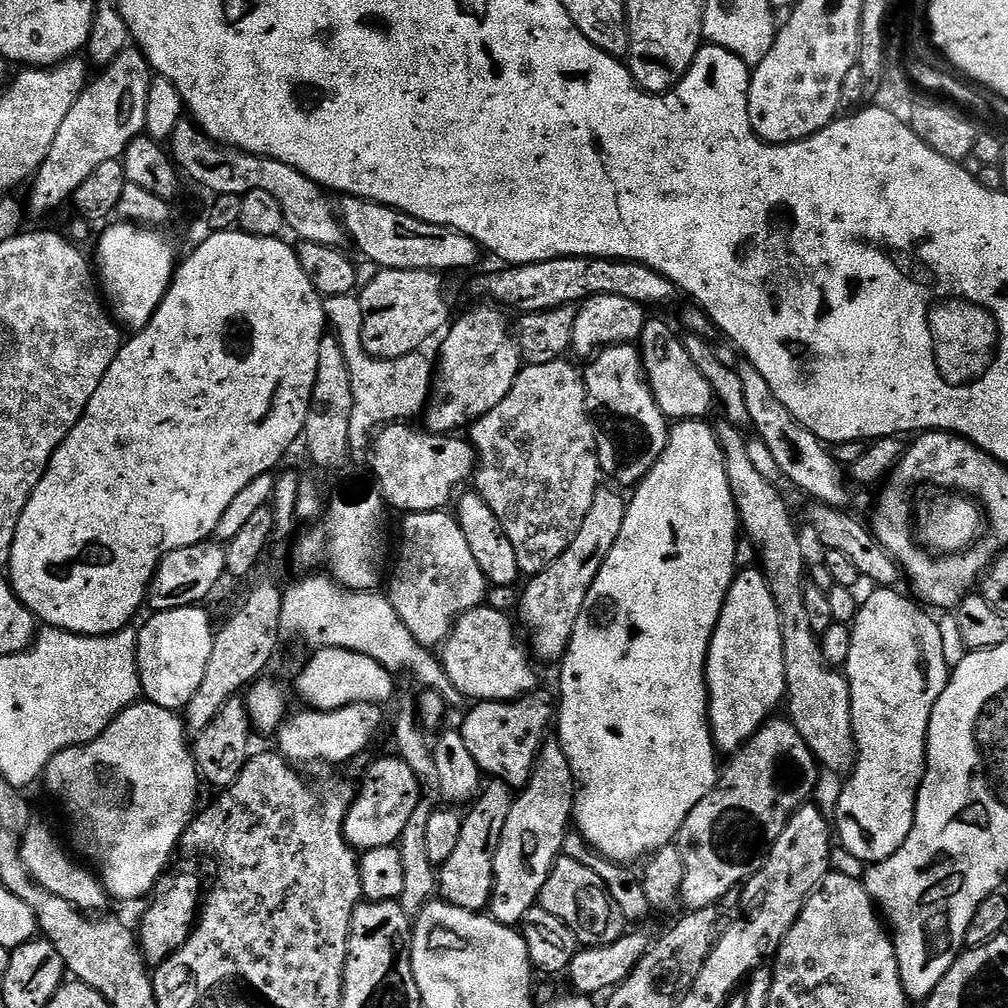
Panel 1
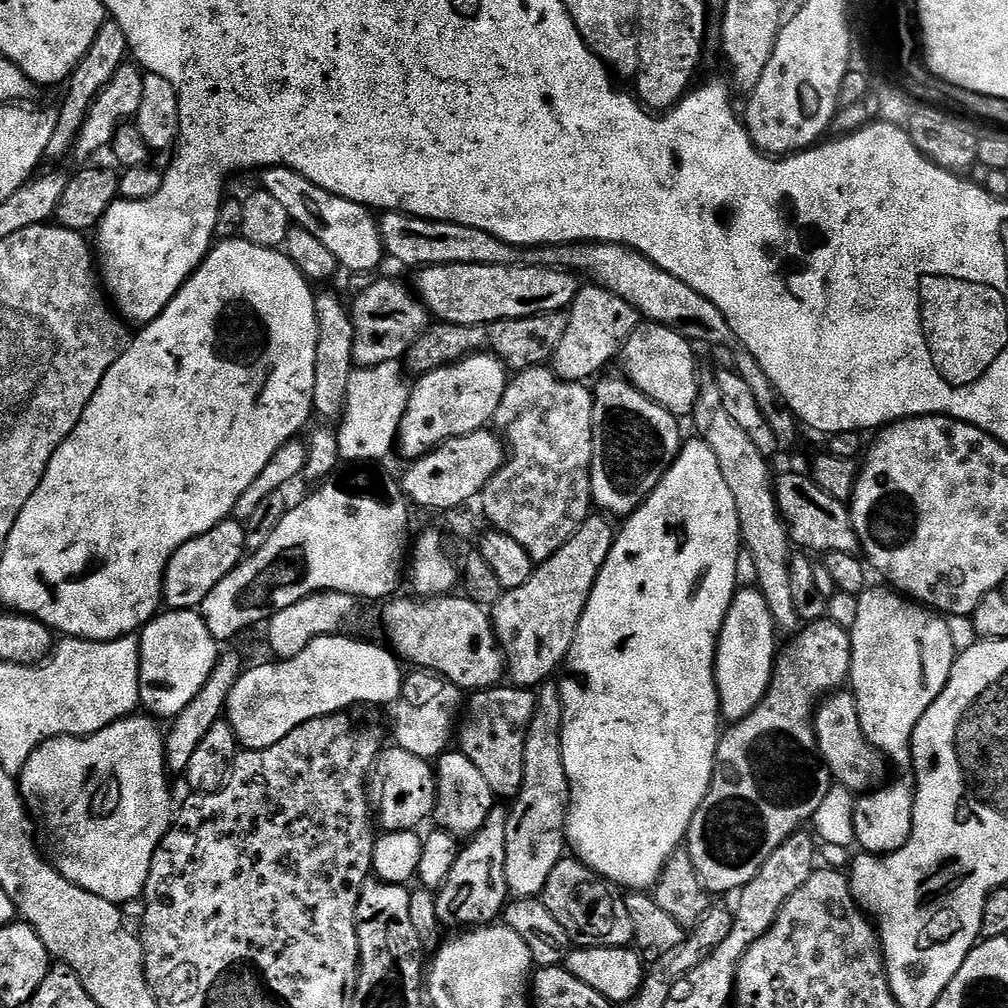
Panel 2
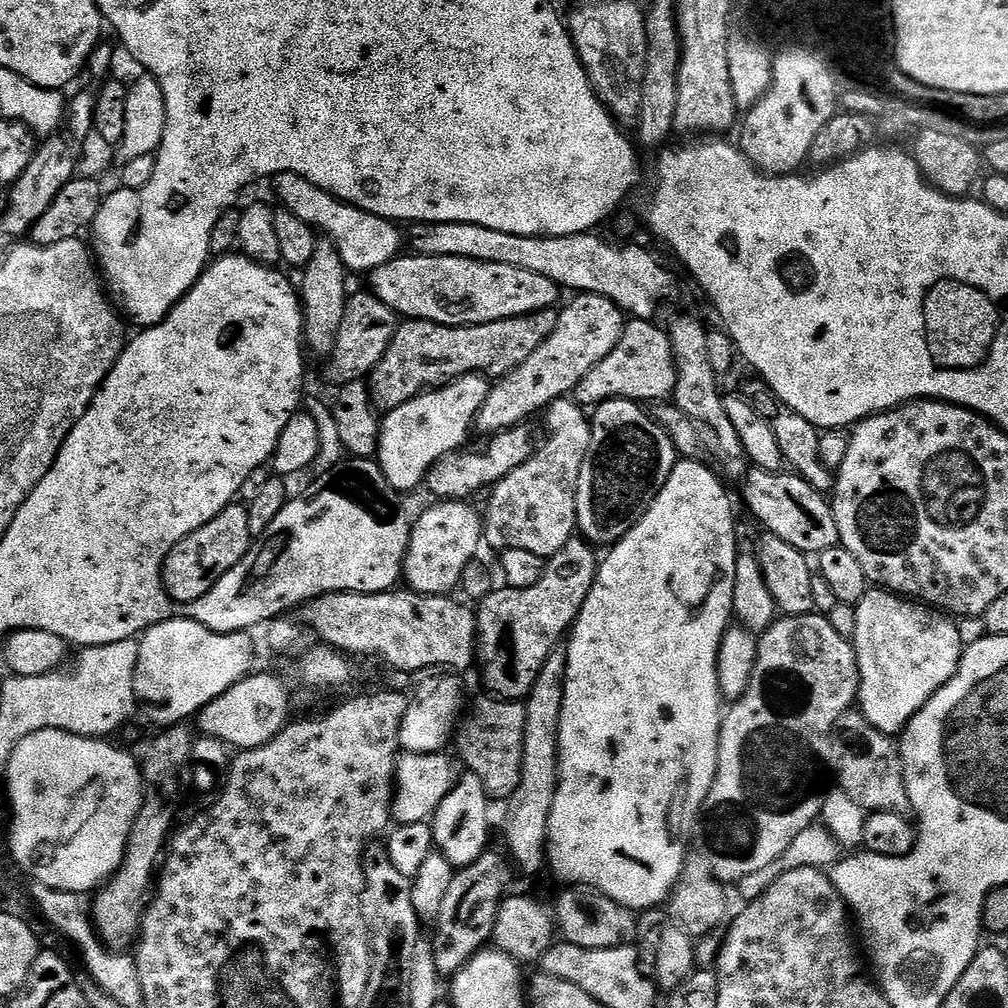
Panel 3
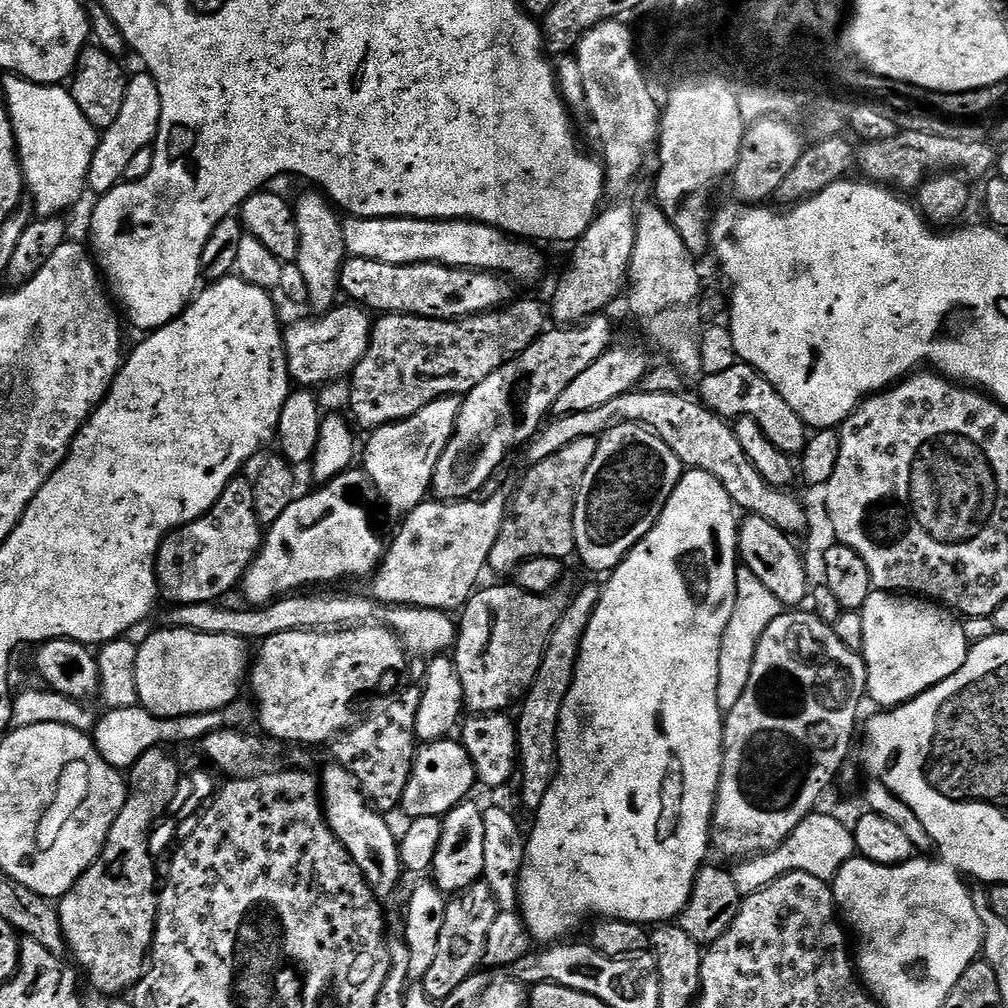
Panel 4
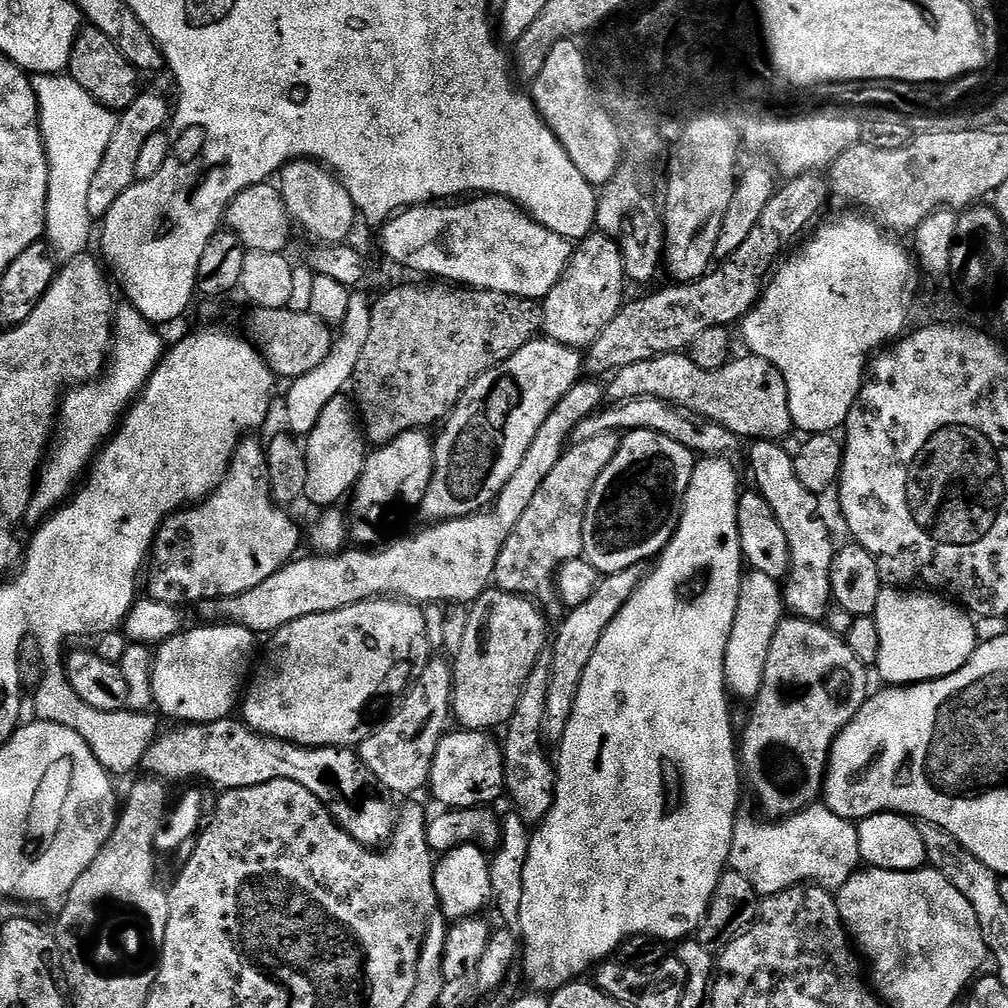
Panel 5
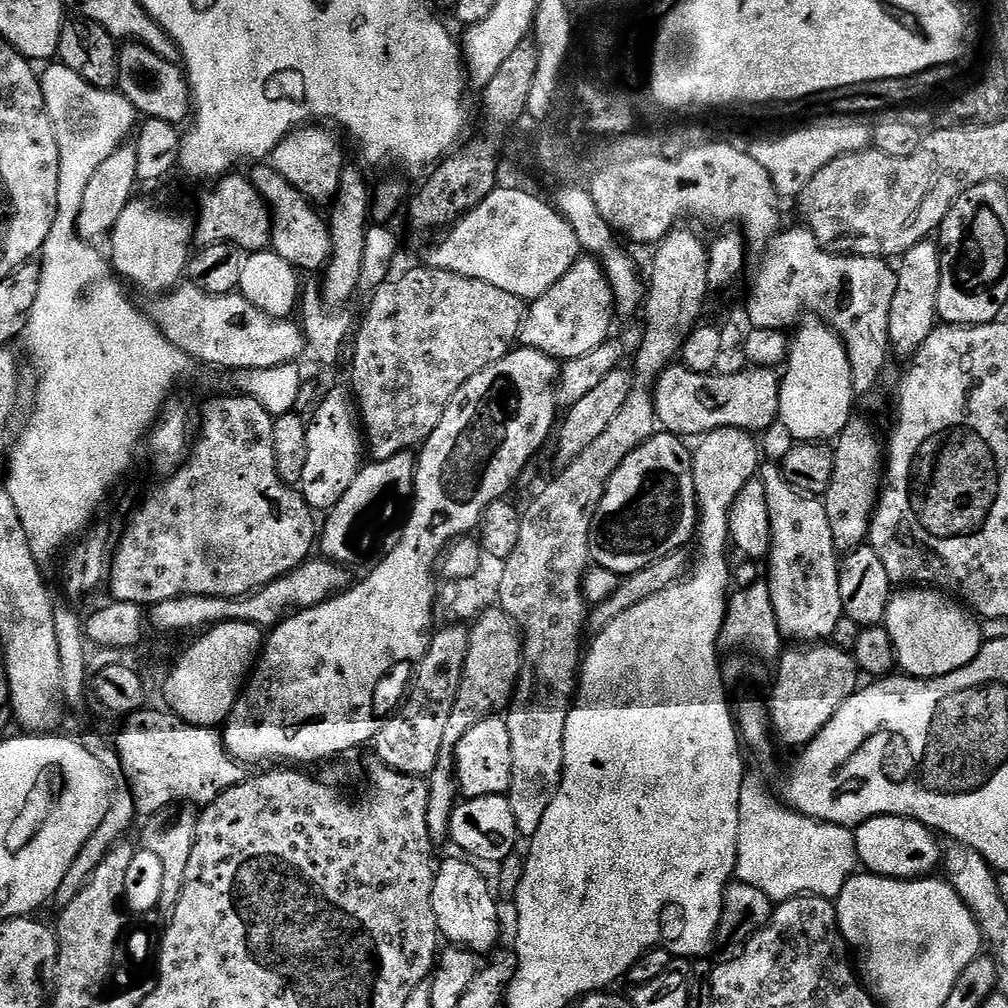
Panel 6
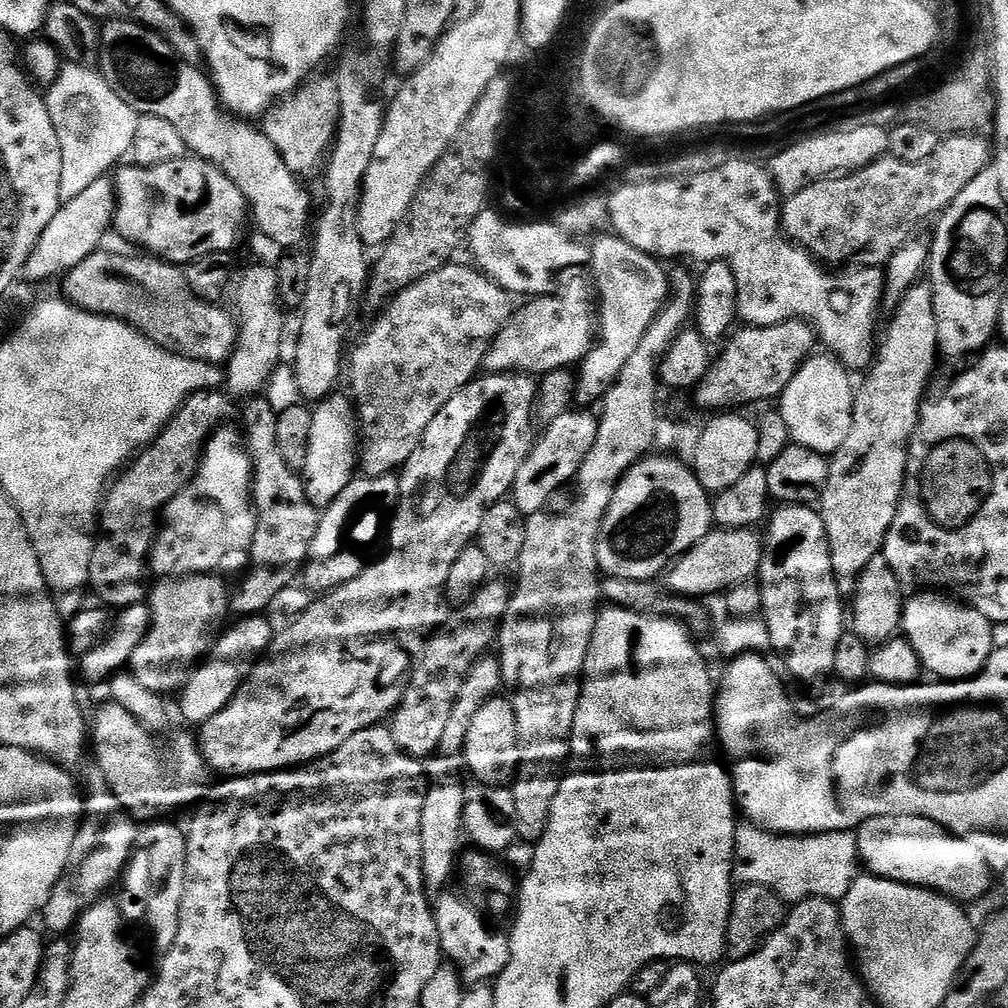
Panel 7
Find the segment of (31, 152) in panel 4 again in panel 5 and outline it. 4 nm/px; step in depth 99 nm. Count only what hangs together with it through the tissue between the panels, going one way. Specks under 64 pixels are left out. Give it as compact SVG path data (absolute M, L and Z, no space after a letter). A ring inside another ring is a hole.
M36 74L31 77L32 90L36 95L36 105L40 110L40 133L44 139L44 149L48 155L48 193L46 194L45 214L44 214L44 236L46 243L57 257L71 258L74 256L83 256L89 251L88 239L93 239L94 228L92 232L92 224L94 218L88 209L88 195L90 194L90 182L94 182L94 174L98 174L98 166L102 166L102 158L106 158L106 146L110 146L110 138L114 138L114 130L118 119L117 113L108 108L104 104L98 103L94 98L90 98L90 94L86 94L86 90L82 90L82 86L78 86L78 82L74 82L72 77L67 74L57 74L54 76L45 76Z

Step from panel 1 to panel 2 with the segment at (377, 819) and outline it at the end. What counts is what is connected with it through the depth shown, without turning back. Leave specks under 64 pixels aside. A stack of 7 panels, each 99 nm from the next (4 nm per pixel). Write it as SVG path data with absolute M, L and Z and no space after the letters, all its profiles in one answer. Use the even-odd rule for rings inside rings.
M397 746L385 747L381 751L374 769L375 779L380 779L380 808L378 804L378 824L384 832L410 832L419 829L424 819L436 810L436 769L427 759L415 757L406 749Z

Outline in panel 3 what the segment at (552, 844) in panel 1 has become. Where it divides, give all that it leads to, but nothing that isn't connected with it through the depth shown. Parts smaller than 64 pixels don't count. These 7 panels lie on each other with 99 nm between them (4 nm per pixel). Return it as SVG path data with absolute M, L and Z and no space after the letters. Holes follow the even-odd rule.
M557 650L546 658L534 686L528 691L524 709L526 710L526 732L522 742L522 778L518 790L507 801L508 817L504 820L504 840L512 860L532 876L546 864L548 846L548 823L550 810L554 806L554 794L560 782L560 747L558 730L564 701L564 671L568 657Z

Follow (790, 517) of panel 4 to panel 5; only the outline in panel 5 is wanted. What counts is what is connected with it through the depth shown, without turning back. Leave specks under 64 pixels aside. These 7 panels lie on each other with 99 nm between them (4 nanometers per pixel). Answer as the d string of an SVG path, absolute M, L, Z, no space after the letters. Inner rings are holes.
M647 396L637 400L616 402L608 407L612 408L604 406L593 412L592 415L582 418L582 422L578 422L574 426L570 437L571 443L581 444L598 434L607 432L623 434L634 430L654 430L658 434L666 434L666 438L674 438L674 442L682 442L682 446L686 446L692 453L699 454L704 458L709 456L727 457L732 454L728 452L734 451L738 444L737 436L730 430L726 430L726 426L718 426L714 422L702 419L701 416L694 416L681 409L673 408L672 405L665 404L658 398Z

